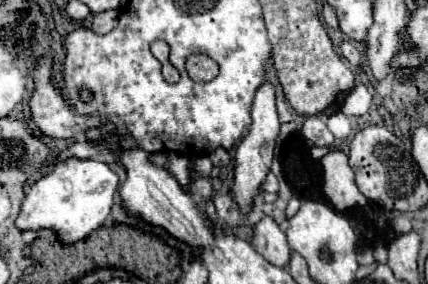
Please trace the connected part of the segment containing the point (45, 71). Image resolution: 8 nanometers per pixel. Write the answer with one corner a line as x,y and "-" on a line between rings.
40,60
40,64
36,66
36,72
34,72
34,94
32,94
32,100
30,100
30,110
32,110
32,120
38,124
38,128
52,136
52,138
70,138
78,132
78,126
82,130
90,128
90,126
98,126
98,118
94,116
78,116
74,112
72,106
68,106
66,98
54,88
52,84
52,78
50,78
50,66
52,62
50,60

